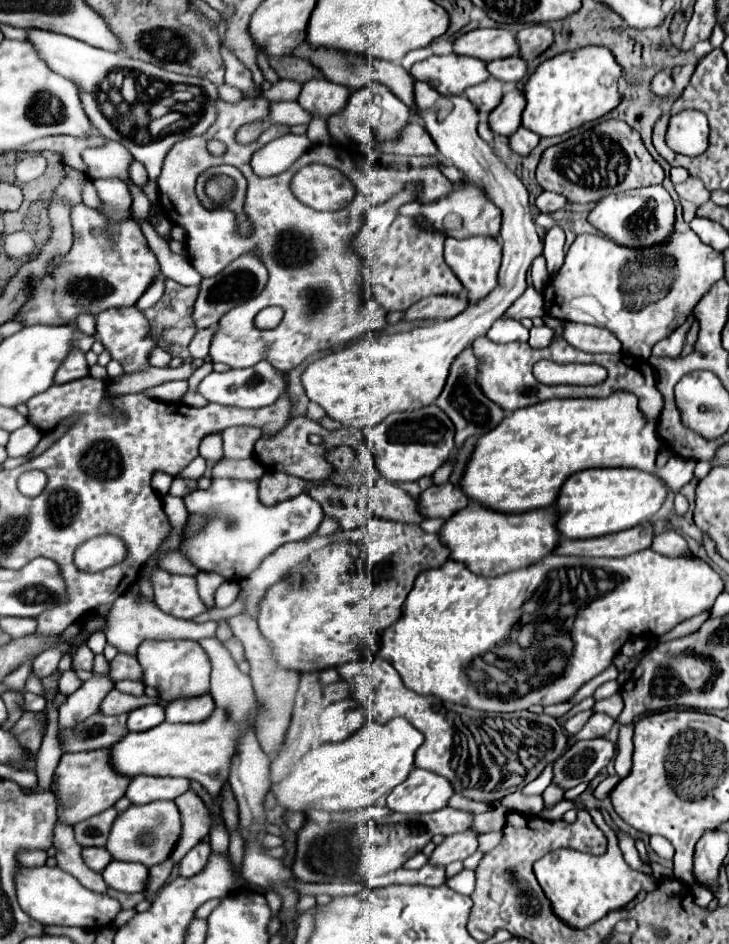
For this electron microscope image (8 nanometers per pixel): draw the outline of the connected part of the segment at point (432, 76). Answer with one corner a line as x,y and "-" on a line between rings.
457,54
431,56
415,62
409,72
415,80
433,84
441,94
463,94
467,86
475,86
489,78
485,62

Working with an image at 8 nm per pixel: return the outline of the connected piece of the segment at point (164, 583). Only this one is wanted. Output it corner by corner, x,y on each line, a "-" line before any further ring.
161,568
151,570
151,580
155,588
155,604
175,618
193,618
207,612
201,602
193,576
175,576

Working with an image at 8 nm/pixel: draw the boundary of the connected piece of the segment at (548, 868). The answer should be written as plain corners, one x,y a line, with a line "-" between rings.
599,808
591,810
591,816
595,818
597,826
607,834
609,846
603,856
593,856
585,854
573,848
559,848
543,856
533,868
535,876
545,892
545,896
551,900
555,914
567,922
573,928
587,928
595,920
603,918
607,912
621,908
629,904
639,890
654,890
654,879
645,876
641,872
635,872
629,868
629,864
623,858
623,852
619,848
619,838
615,830
605,822
603,814

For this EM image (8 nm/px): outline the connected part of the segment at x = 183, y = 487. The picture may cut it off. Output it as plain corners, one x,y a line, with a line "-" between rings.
175,476
175,478
173,478
173,484
171,484
171,488
169,488
167,494
185,498
187,494
191,494
191,492
195,492
195,490
197,490
197,480
189,480
189,478

